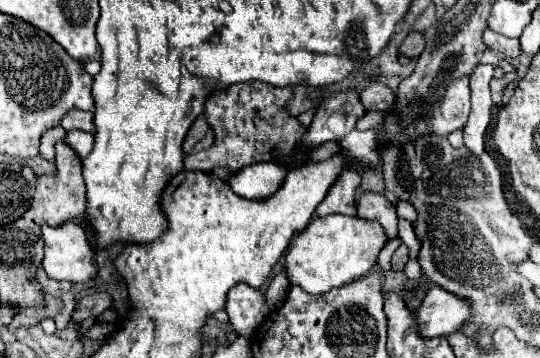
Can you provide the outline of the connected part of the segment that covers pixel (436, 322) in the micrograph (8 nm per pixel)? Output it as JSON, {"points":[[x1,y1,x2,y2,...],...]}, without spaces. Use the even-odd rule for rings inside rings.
{"points":[[435,284,427,292,415,316,421,336,435,338,457,332,473,316,473,312,471,312,471,302,467,298,461,298]]}

